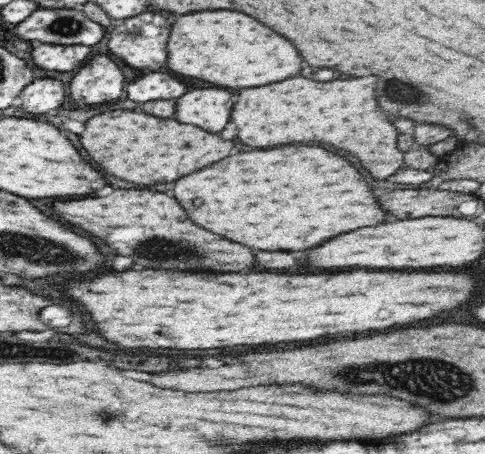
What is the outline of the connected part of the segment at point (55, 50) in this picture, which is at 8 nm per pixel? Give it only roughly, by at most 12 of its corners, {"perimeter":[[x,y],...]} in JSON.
{"perimeter":[[40,44],[30,54],[37,68],[70,72],[84,66],[90,47]]}

